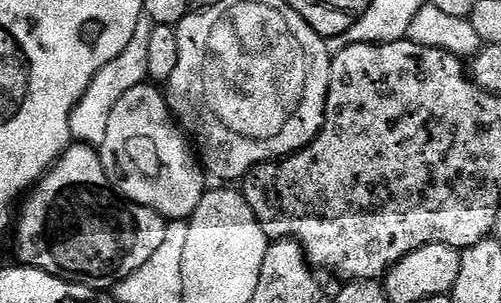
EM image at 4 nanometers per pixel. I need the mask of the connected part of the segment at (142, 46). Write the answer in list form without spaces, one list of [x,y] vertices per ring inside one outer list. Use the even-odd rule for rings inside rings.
[[[146,17],[140,19],[138,29],[134,29],[134,37],[130,37],[130,45],[126,45],[126,49],[122,49],[122,53],[118,53],[114,61],[110,61],[97,73],[91,88],[80,98],[78,105],[74,105],[70,113],[70,133],[75,142],[88,143],[94,148],[100,148],[102,141],[106,141],[106,125],[110,122],[110,113],[114,105],[122,101],[126,92],[148,79],[146,52],[150,50],[150,33],[153,26]]]

